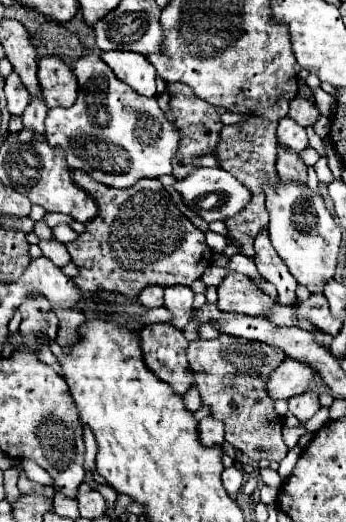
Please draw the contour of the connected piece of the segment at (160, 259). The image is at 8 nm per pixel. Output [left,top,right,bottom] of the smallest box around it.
[67,170,213,298]

